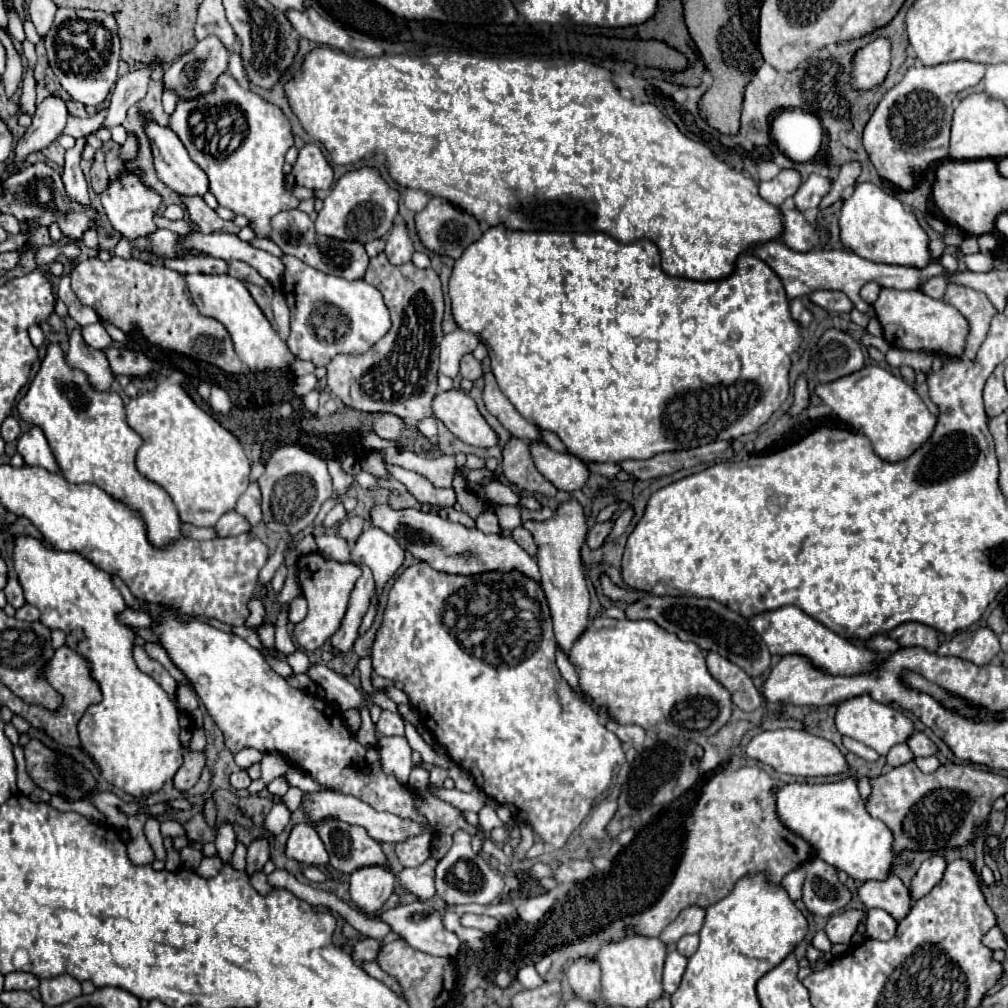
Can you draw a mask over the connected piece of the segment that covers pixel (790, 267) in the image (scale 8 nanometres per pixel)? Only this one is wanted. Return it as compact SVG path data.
M781 240L775 242L763 242L763 244L755 244L753 254L759 256L763 262L767 262L777 276L781 278L787 298L793 300L797 296L805 296L813 290L841 290L847 292L854 307L865 313L868 310L868 304L861 300L859 296L859 288L867 282L877 282L881 288L897 288L897 290L919 290L923 288L923 284L931 278L943 272L939 262L931 262L927 268L917 270L917 268L907 268L907 266L889 266L889 264L875 264L869 262L853 252L843 252L843 250L823 250L817 248L813 252L795 252L789 246L785 246Z

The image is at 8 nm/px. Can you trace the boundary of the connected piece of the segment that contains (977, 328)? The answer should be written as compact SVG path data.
M947 284L947 290L943 294L943 300L951 306L955 306L969 322L969 336L967 336L967 344L965 344L965 352L957 358L951 358L951 356L943 356L943 354L937 354L943 362L959 362L959 360L971 360L981 342L985 340L985 334L987 334L987 328L989 328L989 322L991 318L995 316L995 308L993 304L989 302L989 298L985 298L985 294L981 294L979 290L973 290L969 286L957 286L957 284Z

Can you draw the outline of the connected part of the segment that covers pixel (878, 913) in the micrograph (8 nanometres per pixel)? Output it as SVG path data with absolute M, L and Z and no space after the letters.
M873 908L873 910L867 912L865 930L867 930L867 938L873 938L873 940L889 940L889 938L895 936L897 920L891 914L887 914L885 910Z

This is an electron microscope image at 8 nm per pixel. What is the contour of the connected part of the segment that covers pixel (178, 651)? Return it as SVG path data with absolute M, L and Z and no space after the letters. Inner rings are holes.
M167 608L165 614L157 618L153 632L161 638L161 646L167 650L173 664L189 678L207 712L221 728L225 746L233 754L243 748L255 748L259 752L279 752L295 768L307 772L317 784L325 786L327 790L355 796L375 810L421 822L425 830L419 836L397 842L395 854L403 866L419 866L431 856L431 840L435 832L429 826L427 818L421 816L415 806L415 790L407 784L401 784L391 774L385 774L377 752L373 764L365 760L367 746L359 744L355 734L351 734L341 716L341 710L325 702L323 712L321 698L293 688L283 676L273 672L263 654L251 648L243 638L215 630L199 620L179 622L173 608Z

